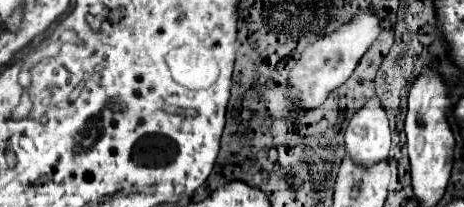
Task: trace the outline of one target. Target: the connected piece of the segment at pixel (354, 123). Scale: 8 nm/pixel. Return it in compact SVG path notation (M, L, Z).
M372 97L348 123L344 133L346 153L360 161L364 167L388 157L390 151L390 125L386 111L378 97Z

